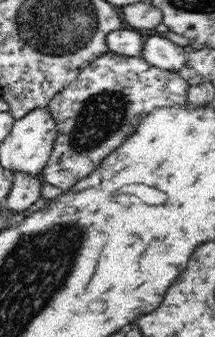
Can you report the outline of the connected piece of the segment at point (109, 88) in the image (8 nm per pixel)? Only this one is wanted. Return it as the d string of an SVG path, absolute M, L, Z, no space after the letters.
M102 54L46 106L55 119L57 138L41 179L67 191L117 150L154 108L187 105L189 87L179 73L151 66L142 56Z

